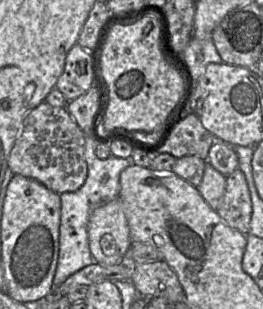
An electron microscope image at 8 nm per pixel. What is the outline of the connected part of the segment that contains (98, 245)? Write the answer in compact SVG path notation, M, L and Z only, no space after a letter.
M119 199L97 207L88 223L90 252L102 266L118 265L125 259L132 241Z

